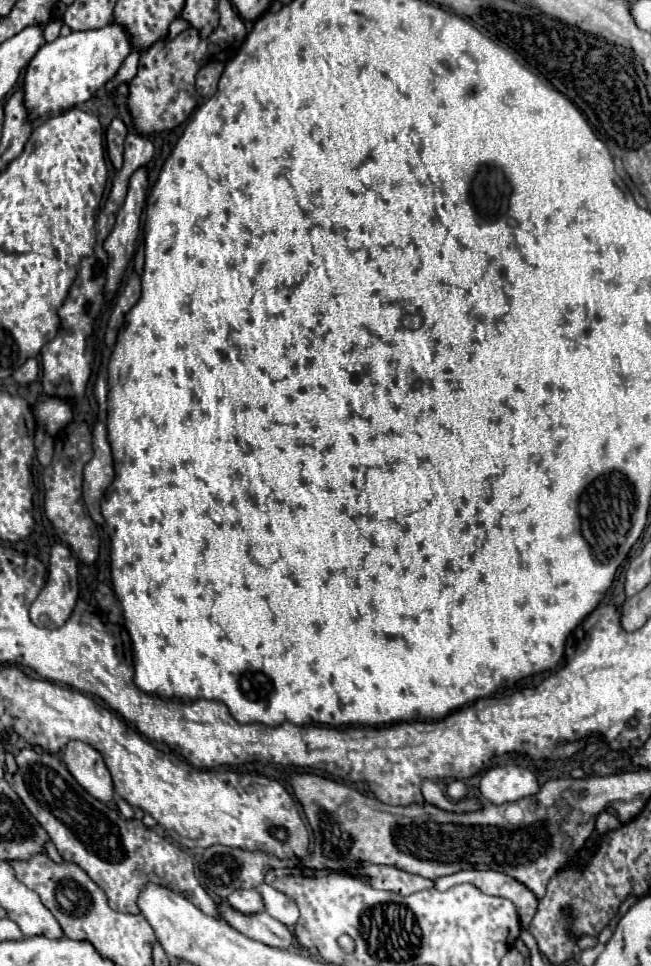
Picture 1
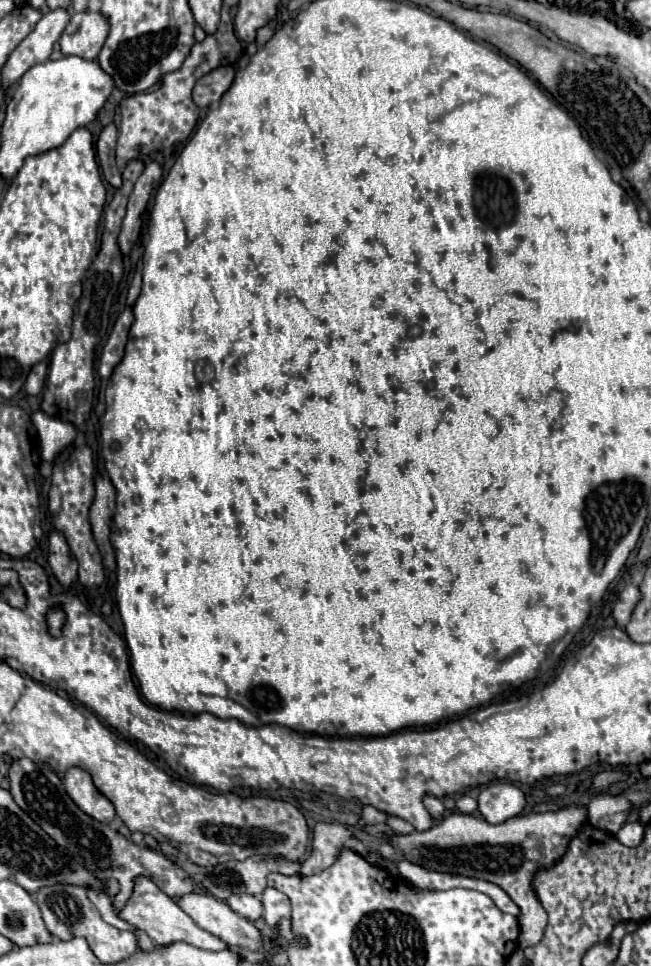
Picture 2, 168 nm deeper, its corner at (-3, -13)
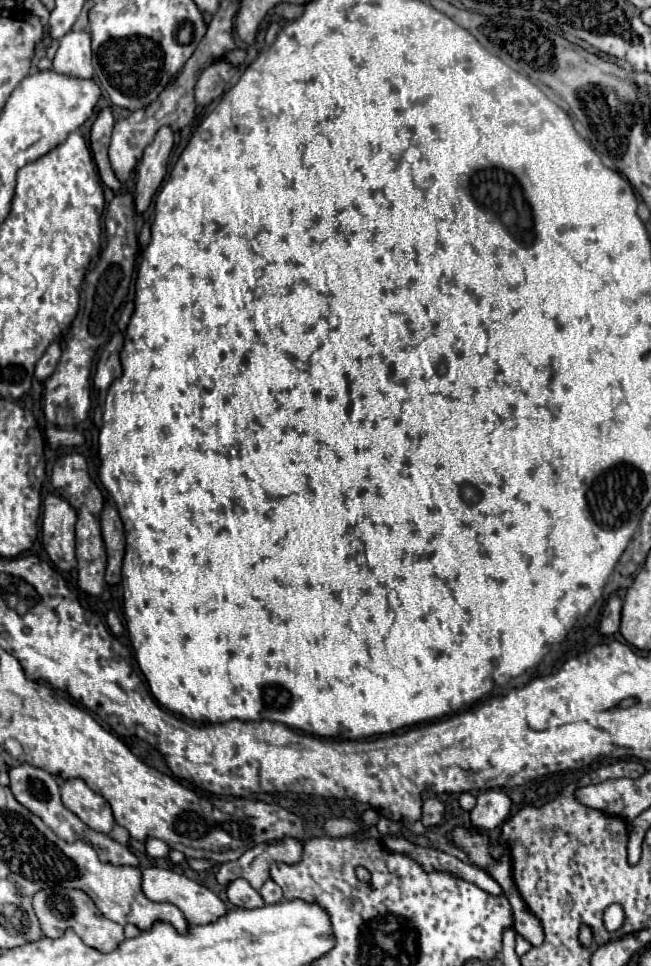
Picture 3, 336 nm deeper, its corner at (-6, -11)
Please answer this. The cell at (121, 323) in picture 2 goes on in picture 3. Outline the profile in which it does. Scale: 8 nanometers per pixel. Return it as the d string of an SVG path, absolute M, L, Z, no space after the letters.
M115 333L101 351L101 357L97 361L97 369L93 377L95 391L105 391L111 385L111 381L115 381L121 375L121 363L119 363L121 347L123 347L123 335Z

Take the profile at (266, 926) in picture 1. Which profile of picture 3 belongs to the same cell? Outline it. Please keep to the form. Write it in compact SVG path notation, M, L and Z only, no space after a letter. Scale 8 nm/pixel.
M147 867L141 871L141 889L145 893L147 899L151 901L167 901L167 903L173 903L189 923L195 923L195 925L207 925L207 923L213 923L215 919L219 919L221 915L227 913L227 907L225 903L213 893L209 891L207 887L187 879L185 875L179 875L171 869L161 869L161 867Z

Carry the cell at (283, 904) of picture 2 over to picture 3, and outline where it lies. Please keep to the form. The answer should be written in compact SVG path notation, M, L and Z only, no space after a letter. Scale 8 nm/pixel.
M269 879L269 881L265 881L265 885L259 889L259 893L261 893L261 897L265 899L265 903L279 903L279 901L283 901L283 893L281 893L281 887L273 881L273 879Z

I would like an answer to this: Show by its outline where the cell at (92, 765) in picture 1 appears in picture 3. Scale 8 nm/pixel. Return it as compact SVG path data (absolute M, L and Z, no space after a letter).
M69 779L61 787L63 805L73 811L93 831L109 835L115 819L109 803L95 791L91 791L81 779Z

